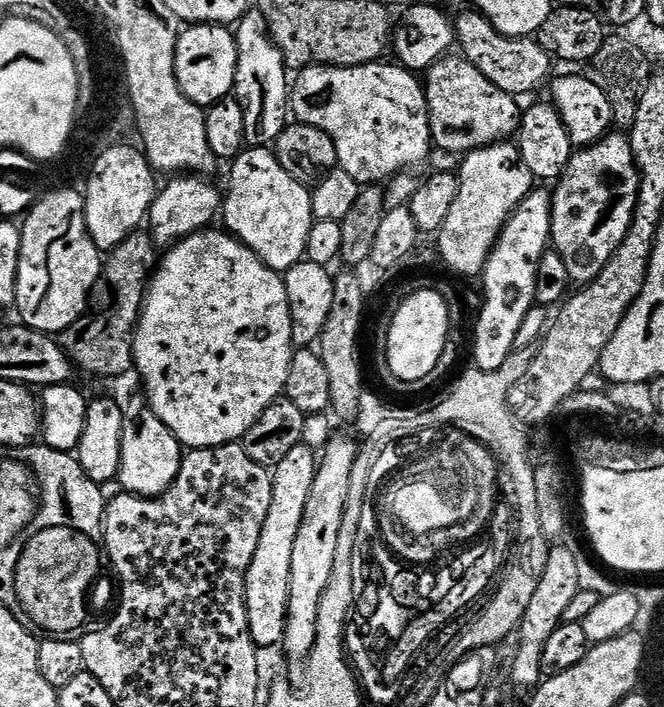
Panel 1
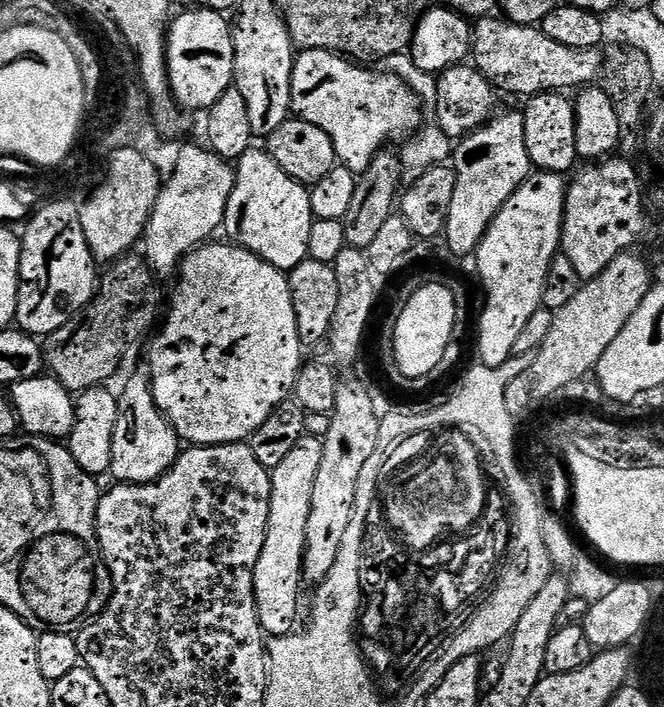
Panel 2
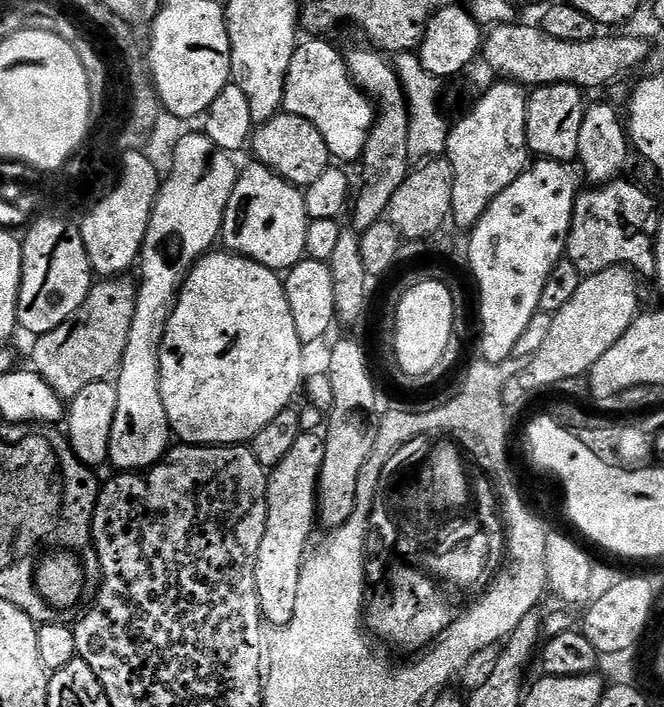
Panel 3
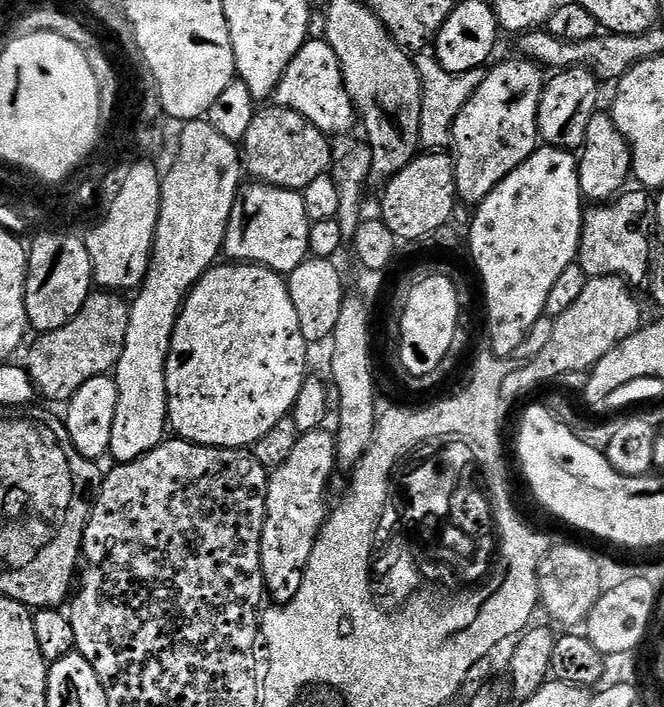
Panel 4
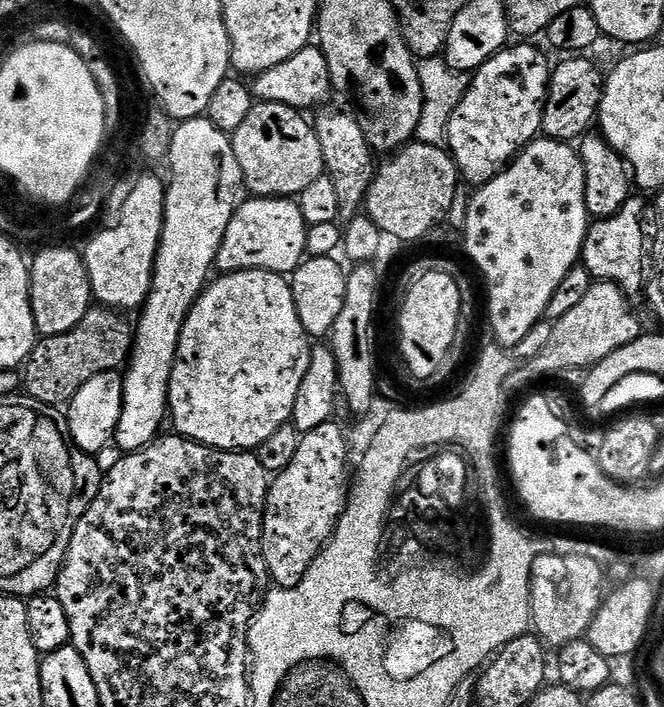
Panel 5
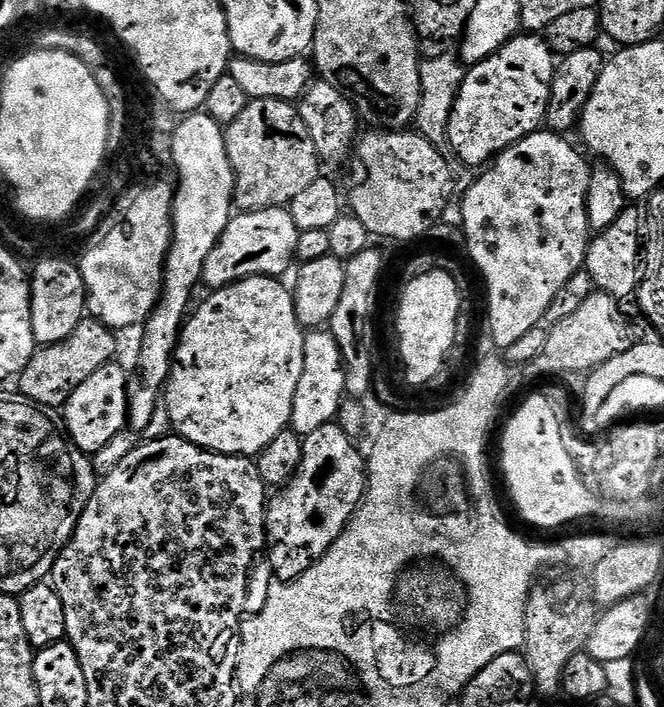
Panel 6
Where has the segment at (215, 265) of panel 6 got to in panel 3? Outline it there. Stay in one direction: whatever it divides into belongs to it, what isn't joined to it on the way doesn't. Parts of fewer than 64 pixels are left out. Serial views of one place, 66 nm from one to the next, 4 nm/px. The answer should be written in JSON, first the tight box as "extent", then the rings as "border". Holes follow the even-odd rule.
{"extent":[222,162,308,270],"border":[[[252,162],[245,172],[243,169],[237,175],[236,185],[230,194],[230,202],[224,215],[222,244],[227,251],[237,256],[245,256],[246,259],[258,262],[262,266],[273,270],[287,270],[305,259],[308,221],[303,191],[288,180],[283,180],[277,172],[271,172],[264,164]]]}

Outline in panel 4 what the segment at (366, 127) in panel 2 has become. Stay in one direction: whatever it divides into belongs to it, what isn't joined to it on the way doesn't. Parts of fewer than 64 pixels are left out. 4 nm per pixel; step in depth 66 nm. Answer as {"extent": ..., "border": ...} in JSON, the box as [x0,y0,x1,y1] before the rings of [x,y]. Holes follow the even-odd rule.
{"extent":[274,38,358,134],"border":[[[309,38],[302,50],[294,54],[290,66],[286,66],[286,74],[282,74],[280,85],[275,90],[274,100],[279,107],[302,114],[302,118],[306,118],[319,132],[325,134],[348,134],[358,124],[356,107],[344,86],[338,58],[323,38]]]}

